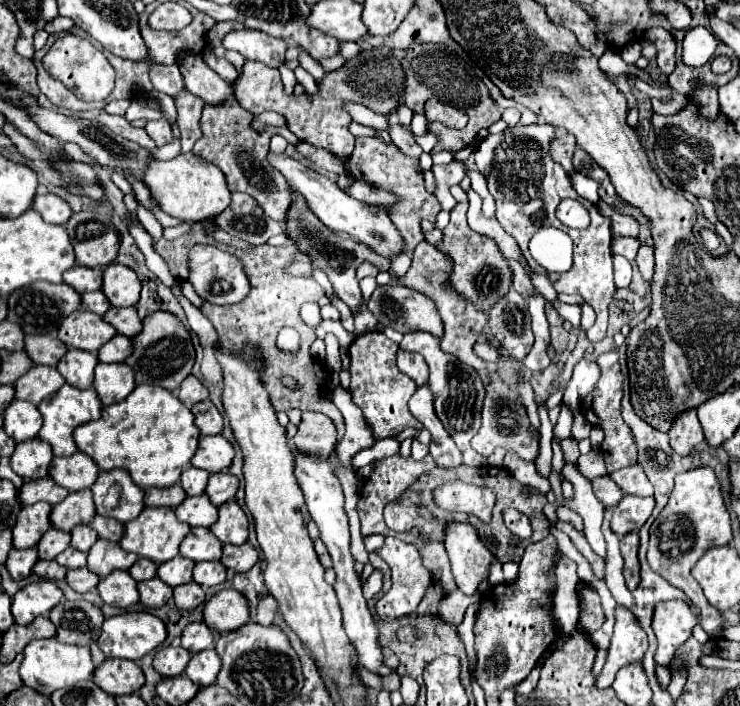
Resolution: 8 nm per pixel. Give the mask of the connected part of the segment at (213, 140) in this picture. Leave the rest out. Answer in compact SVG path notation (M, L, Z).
M226 99L220 105L204 105L202 113L202 131L204 137L194 143L192 153L208 159L210 163L218 165L222 173L228 179L230 191L244 191L252 195L264 213L268 213L274 221L284 225L284 215L288 213L288 183L284 175L274 169L268 163L268 151L270 151L270 137L276 135L276 127L268 127L264 131L254 131L252 125L252 115L238 105L238 101Z

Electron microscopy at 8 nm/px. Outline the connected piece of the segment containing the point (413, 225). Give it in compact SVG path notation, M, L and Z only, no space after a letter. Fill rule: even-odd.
M358 137L346 171L354 179L368 181L368 183L372 183L376 187L388 189L388 191L392 191L392 193L402 197L402 201L396 207L392 207L388 213L392 215L392 221L396 223L396 227L404 235L406 253L412 253L414 247L424 239L422 231L420 231L420 221L426 219L434 224L437 214L441 211L440 203L435 195L426 191L424 173L419 167L419 160L406 159L406 155L402 155L392 143L384 143L382 139Z

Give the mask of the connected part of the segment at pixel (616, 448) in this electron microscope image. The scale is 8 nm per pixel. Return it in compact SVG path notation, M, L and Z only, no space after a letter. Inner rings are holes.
M610 351L600 357L596 357L596 363L600 367L600 379L594 385L592 391L592 413L594 413L594 425L598 425L604 431L604 441L602 441L602 455L608 467L608 473L634 465L636 463L636 445L632 443L632 431L628 431L628 425L624 419L620 419L620 399L622 399L622 371L618 365L618 353Z

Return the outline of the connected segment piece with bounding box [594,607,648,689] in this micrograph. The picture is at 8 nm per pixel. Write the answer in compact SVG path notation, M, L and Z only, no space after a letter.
M616 607L616 627L614 637L608 649L608 659L596 677L596 689L606 689L614 683L614 677L618 669L638 663L644 657L644 651L648 649L648 637L644 629L638 625L636 617L630 611L624 611L624 607Z

